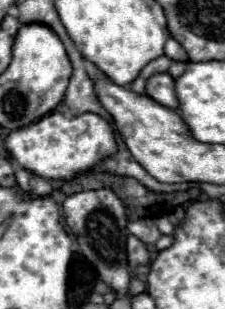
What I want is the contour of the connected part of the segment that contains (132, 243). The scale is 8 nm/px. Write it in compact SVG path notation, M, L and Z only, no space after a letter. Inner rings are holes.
M135 236L127 238L127 262L131 268L139 266L139 264L149 264L149 250L147 246L137 240Z

